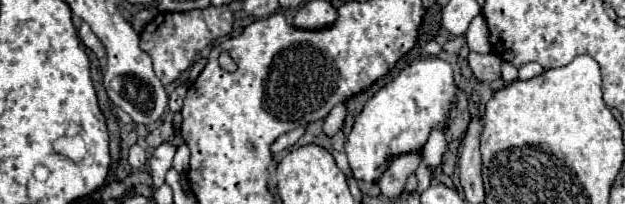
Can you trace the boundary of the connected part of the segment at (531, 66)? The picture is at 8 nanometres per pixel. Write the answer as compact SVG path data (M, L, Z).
M528 62L528 64L524 64L524 66L518 70L518 78L522 78L522 80L528 80L528 78L534 78L534 76L538 76L542 70L544 70L544 68L542 68L540 64L536 64L536 62Z

